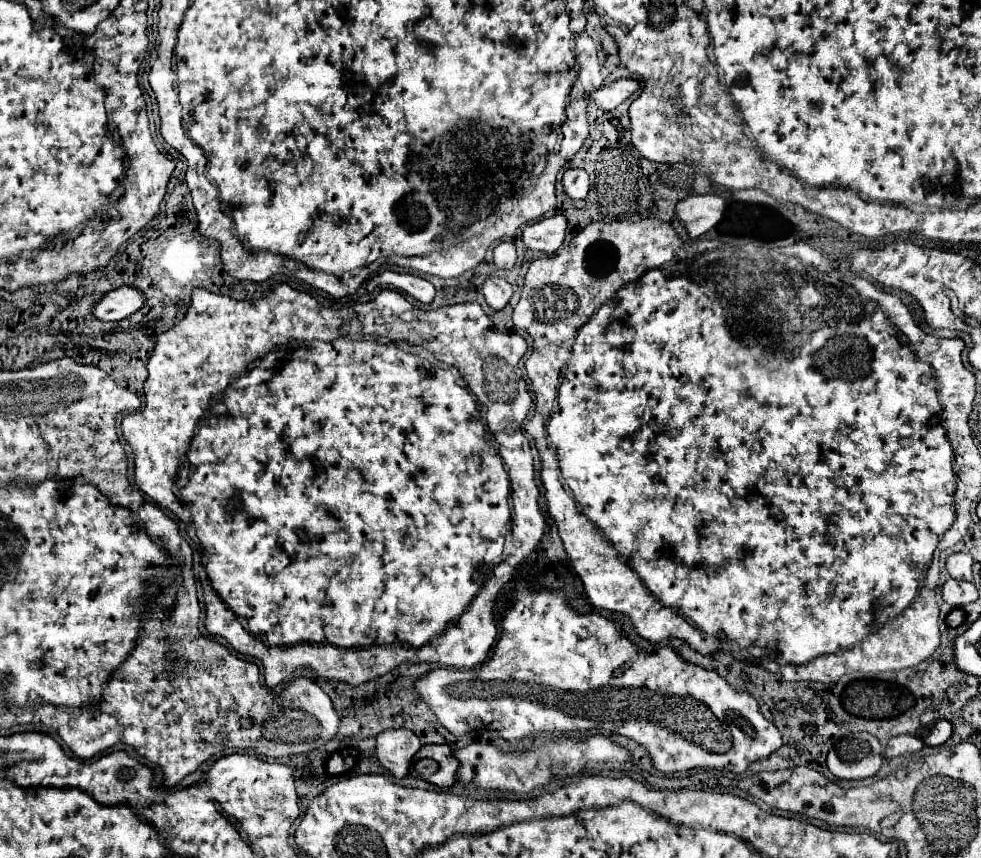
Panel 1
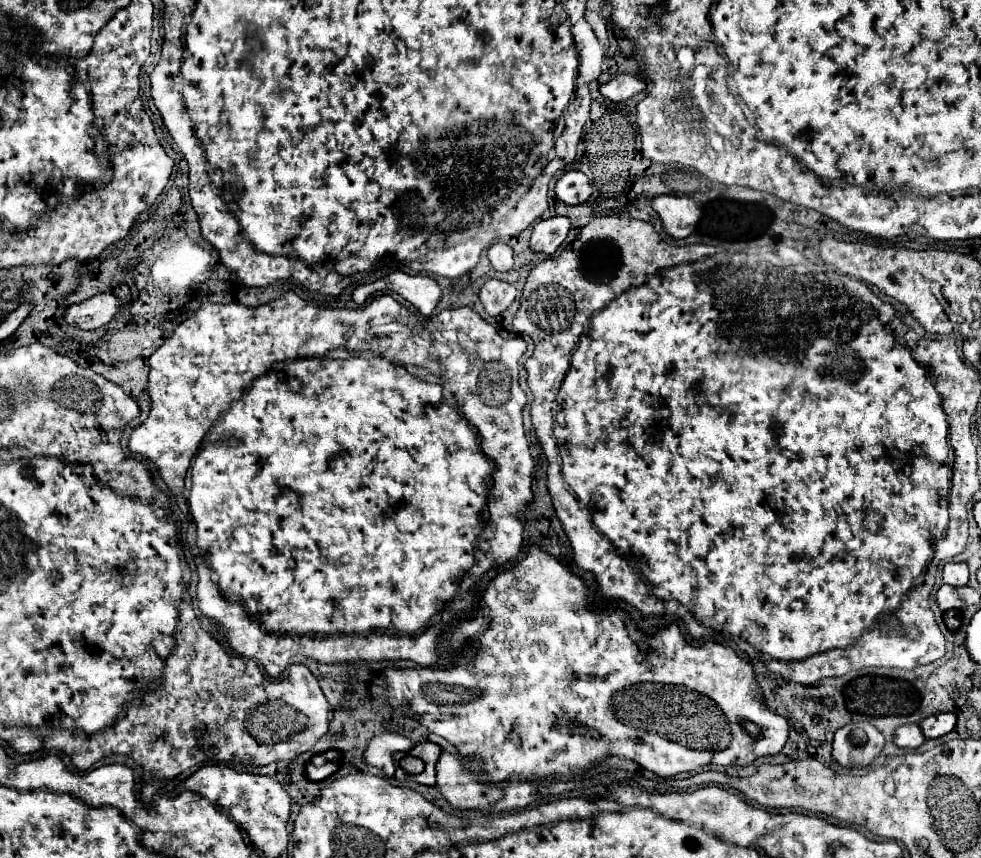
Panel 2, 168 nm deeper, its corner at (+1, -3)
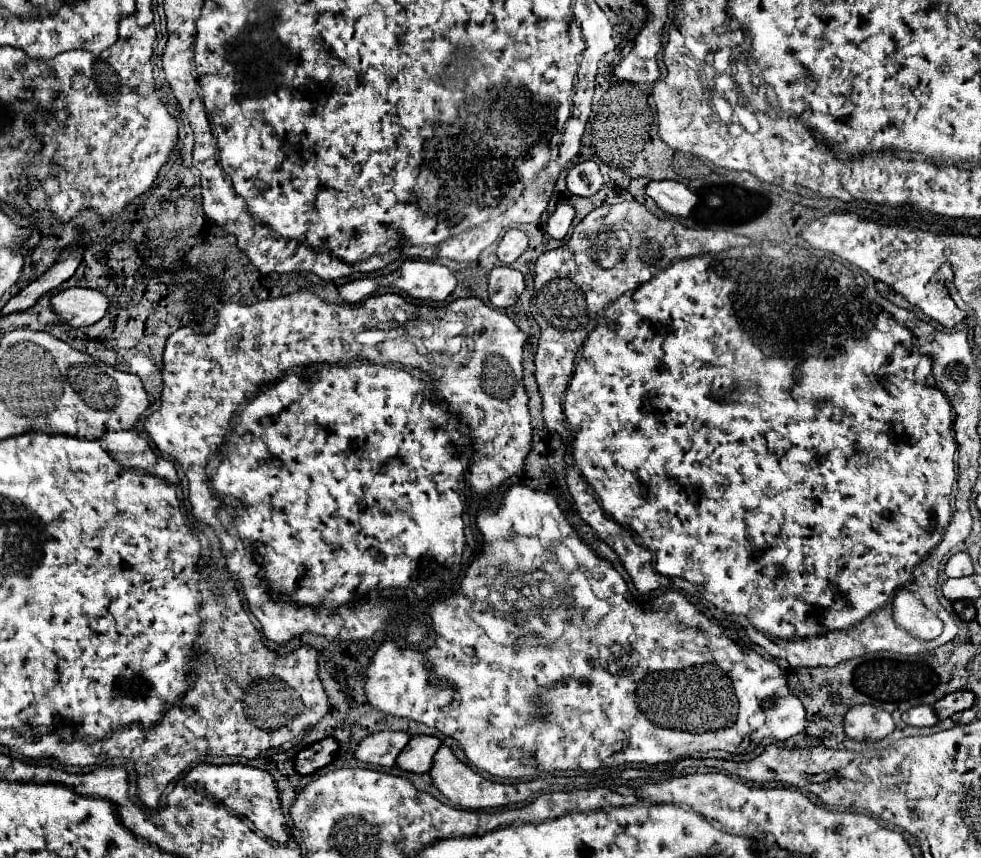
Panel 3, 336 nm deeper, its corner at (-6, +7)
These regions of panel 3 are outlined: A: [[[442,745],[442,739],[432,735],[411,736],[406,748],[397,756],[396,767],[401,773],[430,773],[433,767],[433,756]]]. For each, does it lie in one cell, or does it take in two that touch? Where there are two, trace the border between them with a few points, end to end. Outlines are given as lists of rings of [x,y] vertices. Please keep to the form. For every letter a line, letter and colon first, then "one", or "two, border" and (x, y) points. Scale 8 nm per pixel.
A: one

